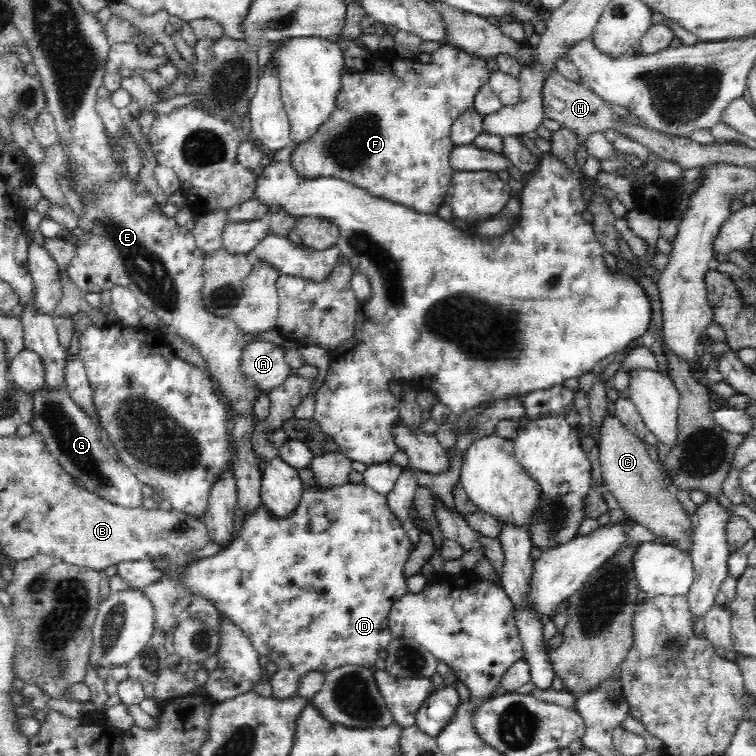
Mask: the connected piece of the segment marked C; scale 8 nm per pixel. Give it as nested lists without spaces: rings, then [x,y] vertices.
[[[609,414],[599,428],[599,456],[603,486],[617,500],[618,507],[634,523],[641,524],[664,544],[672,545],[691,554],[693,547],[693,524],[691,512],[685,510],[675,497],[673,489],[660,471],[657,463],[650,459],[647,444],[624,428],[620,419]]]

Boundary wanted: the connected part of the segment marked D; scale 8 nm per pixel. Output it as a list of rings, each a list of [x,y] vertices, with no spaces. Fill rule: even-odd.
[[[346,483],[343,485],[333,486],[329,489],[316,489],[312,487],[303,490],[301,501],[297,504],[294,511],[287,517],[279,518],[269,513],[264,506],[255,509],[243,520],[243,528],[239,538],[228,544],[223,550],[216,554],[204,557],[194,564],[189,565],[187,569],[182,569],[178,573],[183,585],[194,595],[200,595],[213,602],[213,605],[222,615],[226,615],[232,623],[236,625],[250,639],[250,643],[259,655],[266,655],[271,662],[280,662],[278,658],[286,656],[286,668],[282,664],[282,668],[278,671],[290,674],[292,668],[292,684],[271,684],[273,695],[278,700],[286,700],[291,696],[296,696],[300,679],[309,672],[322,672],[326,674],[335,668],[341,666],[354,665],[357,667],[366,667],[374,665],[378,660],[378,651],[384,650],[393,639],[391,630],[389,629],[388,615],[392,605],[400,600],[406,592],[406,578],[402,574],[402,568],[406,564],[408,558],[408,550],[410,550],[410,542],[408,542],[407,533],[402,530],[402,525],[394,513],[388,509],[386,496],[383,493],[377,493],[362,483]],[[328,515],[329,528],[315,534],[310,530],[310,521],[314,516]]]

